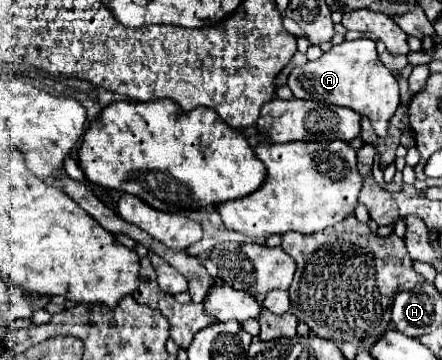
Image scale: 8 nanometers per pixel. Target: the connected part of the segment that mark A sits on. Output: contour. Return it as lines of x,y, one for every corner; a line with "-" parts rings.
366,37
334,45
320,59
296,67
288,77
288,87
292,89
296,99
328,101
366,115
372,121
372,127
378,137
386,137
388,121
400,105
398,83
390,69
380,61
376,53
376,43

